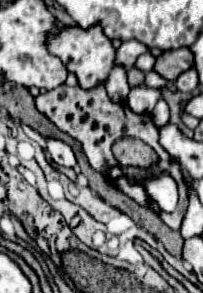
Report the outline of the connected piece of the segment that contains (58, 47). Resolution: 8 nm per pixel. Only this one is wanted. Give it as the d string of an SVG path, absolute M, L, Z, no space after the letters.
M60 24L58 34L48 34L46 36L46 48L48 48L50 54L54 54L54 56L58 56L62 60L66 70L76 76L78 86L84 88L84 90L92 90L98 84L106 84L110 70L116 66L114 64L116 48L112 46L112 40L102 32L100 24L94 24L88 30L84 30L80 26Z

